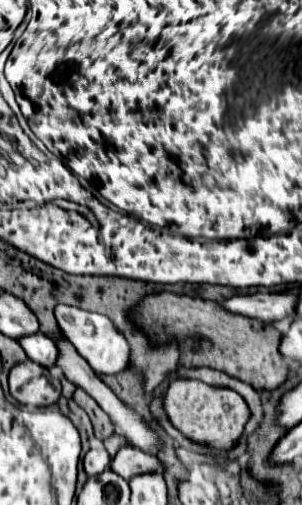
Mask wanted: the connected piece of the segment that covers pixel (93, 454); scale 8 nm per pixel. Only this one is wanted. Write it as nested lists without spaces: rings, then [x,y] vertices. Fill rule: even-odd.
[[[102,446],[90,448],[88,454],[84,456],[84,470],[88,476],[96,476],[96,474],[104,472],[108,468],[108,464],[110,464],[110,454]]]

